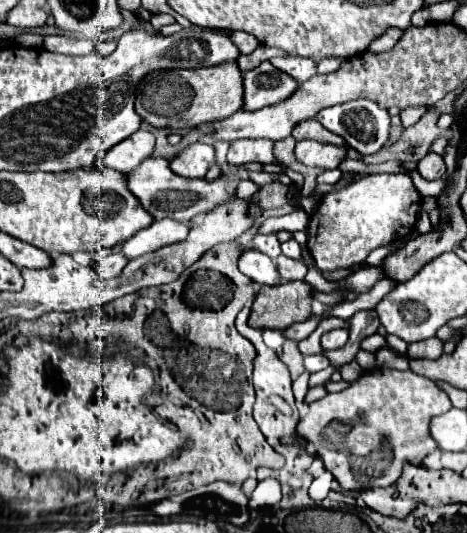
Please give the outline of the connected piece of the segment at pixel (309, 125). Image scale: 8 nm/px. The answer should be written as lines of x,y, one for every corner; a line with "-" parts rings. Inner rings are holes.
315,118
311,120
305,120
301,124
295,126
293,130
293,138
297,140
317,140
317,142
327,142
327,144
337,144
337,146
343,146
343,138
339,138
337,134
331,134
327,128
323,128

